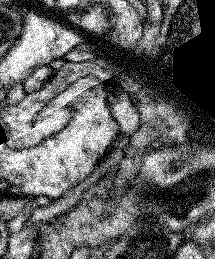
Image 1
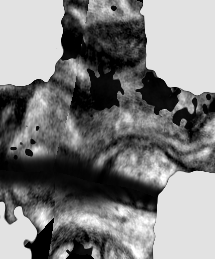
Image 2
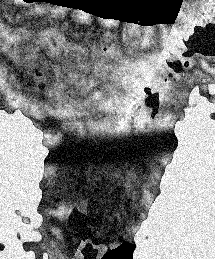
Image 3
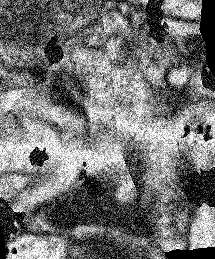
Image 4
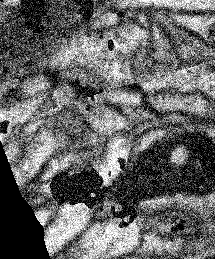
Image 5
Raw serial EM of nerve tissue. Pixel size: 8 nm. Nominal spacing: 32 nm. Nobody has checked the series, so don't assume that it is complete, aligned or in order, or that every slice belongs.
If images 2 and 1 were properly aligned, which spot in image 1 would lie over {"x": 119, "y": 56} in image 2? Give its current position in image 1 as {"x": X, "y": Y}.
{"x": 135, "y": 256}

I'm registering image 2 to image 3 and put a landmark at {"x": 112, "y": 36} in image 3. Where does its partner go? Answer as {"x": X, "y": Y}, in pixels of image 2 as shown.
{"x": 97, "y": 237}

